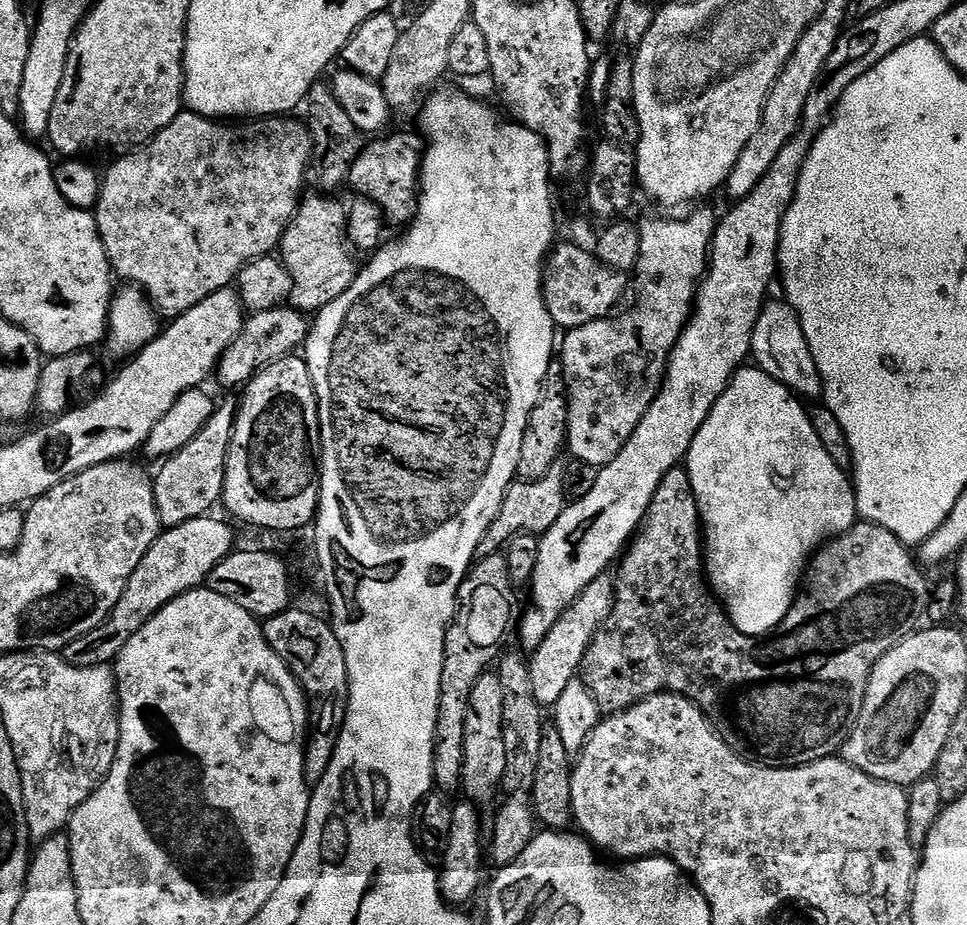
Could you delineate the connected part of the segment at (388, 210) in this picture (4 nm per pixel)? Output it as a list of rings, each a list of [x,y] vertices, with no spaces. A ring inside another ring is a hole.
[[[396,132],[385,140],[376,140],[365,146],[358,154],[348,175],[348,184],[356,196],[373,200],[384,211],[389,225],[411,225],[420,205],[420,166],[425,141],[412,132]]]

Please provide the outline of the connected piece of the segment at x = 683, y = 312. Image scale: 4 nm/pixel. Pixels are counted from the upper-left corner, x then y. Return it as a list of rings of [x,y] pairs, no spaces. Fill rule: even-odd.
[[[700,208],[697,212],[690,213],[685,220],[639,221],[641,249],[638,250],[634,269],[634,292],[635,288],[637,292],[636,308],[630,309],[629,312],[617,311],[613,315],[603,316],[601,320],[586,322],[586,326],[570,328],[563,333],[562,343],[558,348],[558,363],[564,367],[564,381],[568,387],[568,442],[566,448],[569,453],[572,451],[570,454],[572,460],[581,460],[590,466],[601,469],[619,454],[622,446],[626,446],[626,442],[630,442],[630,434],[634,434],[634,430],[638,430],[638,422],[642,422],[646,410],[650,410],[650,406],[654,402],[656,393],[664,385],[664,376],[668,373],[668,359],[672,357],[672,348],[684,332],[684,327],[688,325],[688,317],[692,315],[696,302],[696,291],[700,289],[700,281],[703,280],[704,273],[708,270],[708,261],[712,251],[712,235],[716,232],[717,223],[717,213],[712,213],[708,208]]]

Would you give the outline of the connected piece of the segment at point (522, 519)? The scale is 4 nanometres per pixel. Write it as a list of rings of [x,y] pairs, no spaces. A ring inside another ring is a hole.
[[[563,467],[552,468],[550,474],[546,474],[540,480],[517,479],[504,491],[504,501],[494,522],[490,522],[490,530],[486,530],[486,534],[482,534],[482,542],[478,542],[476,560],[497,555],[498,550],[503,549],[516,536],[548,532],[550,526],[554,526],[554,522],[558,522],[565,507]]]

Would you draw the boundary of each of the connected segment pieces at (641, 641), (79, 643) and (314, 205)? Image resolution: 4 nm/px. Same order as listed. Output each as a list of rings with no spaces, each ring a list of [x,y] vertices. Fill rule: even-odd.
[[[687,467],[671,468],[666,474],[666,478],[662,478],[662,482],[650,502],[644,523],[640,525],[615,569],[616,601],[610,610],[610,618],[606,618],[606,622],[600,627],[598,634],[594,634],[594,642],[590,642],[590,646],[586,650],[582,679],[590,690],[590,694],[595,698],[601,713],[604,714],[625,712],[639,700],[657,696],[659,692],[672,692],[675,696],[684,696],[688,700],[693,700],[714,725],[716,731],[720,733],[721,738],[745,760],[759,762],[765,766],[794,768],[798,764],[813,764],[816,760],[835,757],[850,738],[850,734],[862,714],[862,706],[874,666],[888,651],[894,646],[898,646],[898,642],[902,642],[921,627],[920,619],[924,620],[928,611],[930,582],[928,584],[927,578],[920,573],[922,568],[917,557],[913,553],[911,556],[908,552],[911,552],[909,545],[903,544],[890,530],[877,524],[858,522],[849,532],[835,536],[813,555],[802,577],[802,587],[797,591],[796,598],[793,600],[786,618],[782,618],[780,625],[767,636],[747,636],[742,634],[742,630],[738,630],[732,625],[732,620],[724,611],[723,604],[706,583],[706,569],[702,555],[702,525],[694,486],[688,477]]]
[[[212,514],[199,516],[190,522],[182,522],[182,526],[161,531],[150,550],[146,550],[142,562],[138,562],[138,570],[130,574],[130,582],[126,582],[126,590],[122,590],[118,606],[114,606],[114,610],[97,628],[90,630],[90,634],[82,634],[82,638],[64,648],[65,662],[79,668],[112,664],[126,642],[130,642],[130,638],[134,638],[134,634],[138,634],[138,630],[142,630],[142,626],[146,626],[162,606],[191,588],[201,587],[211,571],[237,547],[231,528],[233,525],[227,519],[215,520],[214,517]]]
[[[305,195],[301,199],[300,204],[296,207],[294,218],[288,223],[282,234],[278,249],[280,263],[292,276],[291,307],[305,314],[315,314],[320,309],[330,306],[330,302],[334,302],[334,298],[342,298],[342,294],[346,294],[346,290],[350,290],[358,271],[358,263],[356,264],[355,260],[357,257],[348,242],[347,207],[343,203],[340,205],[331,195],[315,195]]]

